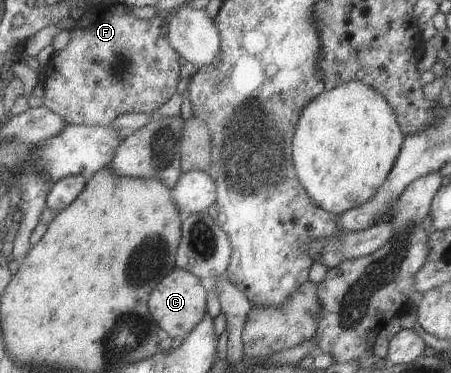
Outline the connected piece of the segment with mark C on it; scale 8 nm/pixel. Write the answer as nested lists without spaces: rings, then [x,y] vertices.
[[[175,267],[150,291],[147,307],[162,335],[169,336],[173,344],[181,340],[196,326],[206,312],[206,289],[199,278],[187,270]]]

